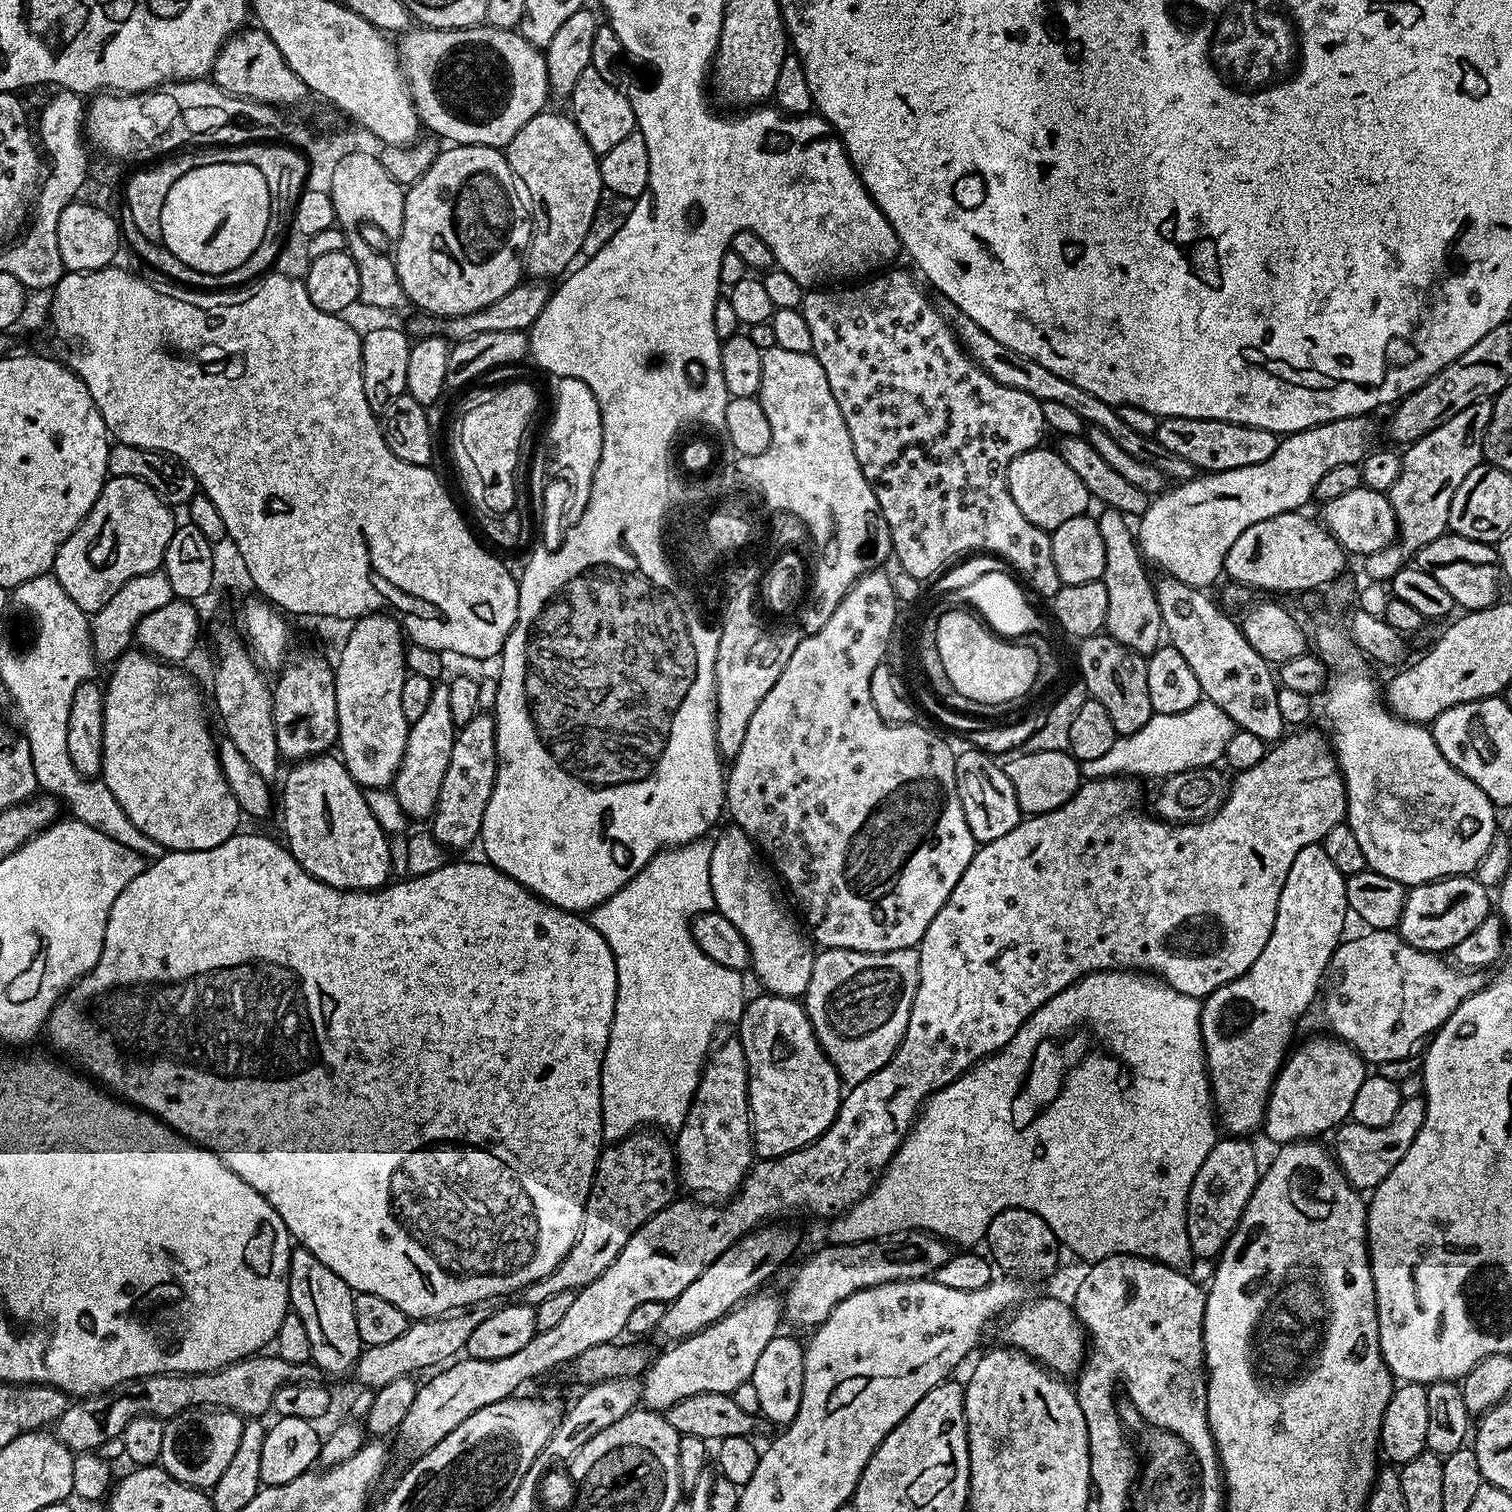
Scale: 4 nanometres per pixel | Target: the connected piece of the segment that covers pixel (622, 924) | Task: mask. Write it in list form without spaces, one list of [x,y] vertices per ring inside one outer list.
[[[708,838],[660,852],[618,894],[590,913],[590,923],[606,938],[616,959],[616,1005],[600,1071],[605,1141],[624,1140],[645,1126],[679,1130],[692,1105],[704,1061],[717,1039],[716,1031],[723,1024],[735,1025],[744,1012],[745,977],[726,966],[718,966],[714,958],[706,958],[690,927],[695,917],[713,911],[716,906],[710,886],[711,853],[712,840]]]

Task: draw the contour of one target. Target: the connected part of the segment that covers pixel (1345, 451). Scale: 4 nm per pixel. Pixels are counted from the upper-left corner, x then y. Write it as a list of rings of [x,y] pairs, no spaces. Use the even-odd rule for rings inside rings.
[[[1371,415],[1351,416],[1331,420],[1301,432],[1289,432],[1277,443],[1274,454],[1270,454],[1266,462],[1258,462],[1258,466],[1196,474],[1191,480],[1172,486],[1169,492],[1161,491],[1138,517],[1138,543],[1145,561],[1149,565],[1157,564],[1164,576],[1173,576],[1186,586],[1201,590],[1211,589],[1211,584],[1224,572],[1224,559],[1230,546],[1234,546],[1234,542],[1238,542],[1238,537],[1250,530],[1250,526],[1278,514],[1303,509],[1303,504],[1315,497],[1318,482],[1322,482],[1324,475],[1330,474],[1334,466],[1359,465],[1373,447],[1372,435],[1376,432],[1376,424],[1372,419]]]

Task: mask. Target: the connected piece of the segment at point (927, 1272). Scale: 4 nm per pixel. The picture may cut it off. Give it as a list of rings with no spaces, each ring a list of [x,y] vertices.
[[[919,1230],[895,1232],[893,1236],[883,1236],[880,1240],[827,1247],[818,1249],[797,1266],[788,1289],[782,1295],[782,1316],[787,1323],[789,1320],[807,1330],[815,1329],[832,1313],[834,1306],[850,1298],[850,1294],[858,1294],[858,1290],[882,1286],[886,1282],[931,1277],[938,1266],[946,1266],[954,1255],[953,1245],[947,1240]]]

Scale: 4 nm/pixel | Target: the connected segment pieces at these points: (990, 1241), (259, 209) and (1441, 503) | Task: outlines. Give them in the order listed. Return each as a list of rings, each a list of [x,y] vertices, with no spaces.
[[[1025,1208],[1002,1210],[1002,1214],[995,1216],[988,1227],[987,1244],[986,1252],[993,1265],[1012,1278],[1048,1276],[1055,1270],[1062,1253],[1062,1245],[1056,1239],[1054,1230],[1050,1230],[1050,1226],[1046,1226],[1038,1214]]]
[[[211,164],[198,166],[174,186],[170,186],[170,194],[166,194],[166,202],[162,202],[162,218],[160,219],[159,239],[164,247],[174,254],[186,266],[196,272],[222,275],[234,270],[258,250],[262,238],[266,234],[266,226],[270,222],[270,190],[266,190],[266,178],[254,166],[249,164]]]
[[[1479,400],[1466,406],[1464,410],[1458,410],[1458,414],[1454,414],[1449,420],[1442,422],[1440,426],[1430,430],[1428,434],[1403,449],[1400,457],[1400,476],[1386,494],[1392,502],[1392,509],[1396,515],[1398,535],[1390,546],[1363,557],[1362,564],[1364,564],[1364,572],[1368,575],[1366,577],[1369,581],[1391,582],[1394,574],[1398,574],[1398,570],[1409,567],[1413,563],[1416,552],[1422,550],[1422,546],[1434,542],[1434,538],[1448,532],[1452,492],[1458,490],[1458,486],[1462,486],[1466,474],[1470,474],[1470,470],[1474,470],[1474,466],[1478,466],[1485,459],[1484,435],[1491,417],[1492,400]]]

